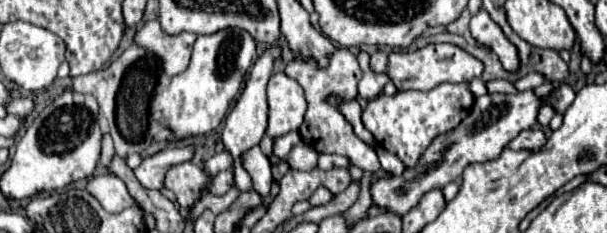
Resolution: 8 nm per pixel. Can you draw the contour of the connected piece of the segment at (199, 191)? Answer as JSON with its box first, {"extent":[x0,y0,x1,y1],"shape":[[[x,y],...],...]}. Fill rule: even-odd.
{"extent":[165,163,211,209],"shape":[[[181,163],[167,171],[165,187],[177,195],[183,209],[191,209],[205,191],[211,189],[211,177],[195,163]]]}

